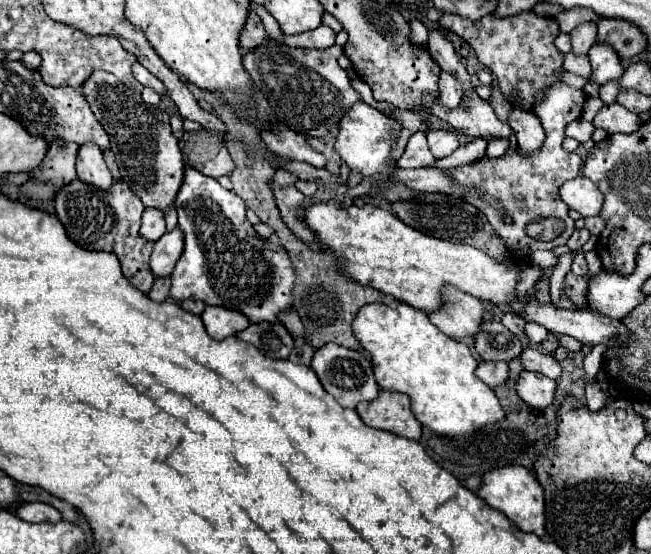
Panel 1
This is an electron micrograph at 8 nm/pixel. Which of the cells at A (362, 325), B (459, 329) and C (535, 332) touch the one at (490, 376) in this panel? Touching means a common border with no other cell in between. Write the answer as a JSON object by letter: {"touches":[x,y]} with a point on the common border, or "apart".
{"A":{"touches":[481,379]},"B":"apart","C":"apart"}

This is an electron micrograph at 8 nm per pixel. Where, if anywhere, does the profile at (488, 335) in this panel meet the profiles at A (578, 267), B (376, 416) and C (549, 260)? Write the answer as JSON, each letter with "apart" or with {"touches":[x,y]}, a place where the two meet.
{"A":"apart","B":"apart","C":"apart"}

